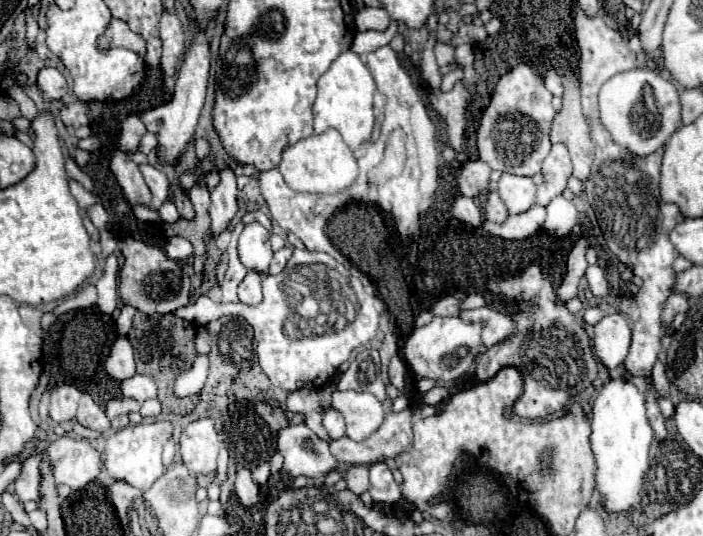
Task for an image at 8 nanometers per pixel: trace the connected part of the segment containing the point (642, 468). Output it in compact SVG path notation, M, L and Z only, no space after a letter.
M629 375L611 377L593 401L591 449L597 461L597 489L605 497L607 513L629 511L639 505L643 477L649 469L649 445L653 429L647 419L645 395L629 381Z

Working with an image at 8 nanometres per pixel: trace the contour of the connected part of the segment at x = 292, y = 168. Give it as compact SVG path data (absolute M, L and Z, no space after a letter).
M327 129L321 135L311 135L295 145L289 145L283 151L283 159L279 165L279 171L285 179L285 183L293 191L303 193L337 193L339 189L349 187L357 177L357 161L335 129Z

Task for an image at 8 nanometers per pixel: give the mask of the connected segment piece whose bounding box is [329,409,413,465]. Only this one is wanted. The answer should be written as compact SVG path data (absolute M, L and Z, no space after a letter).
M411 411L387 413L381 427L365 441L351 441L341 437L331 441L331 453L339 463L345 465L369 465L393 459L397 453L411 445Z

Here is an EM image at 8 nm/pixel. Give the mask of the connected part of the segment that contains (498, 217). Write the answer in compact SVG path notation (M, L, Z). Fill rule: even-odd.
M489 193L487 195L487 205L485 205L485 217L493 223L505 223L509 217L509 209L507 205L501 201L499 193Z

